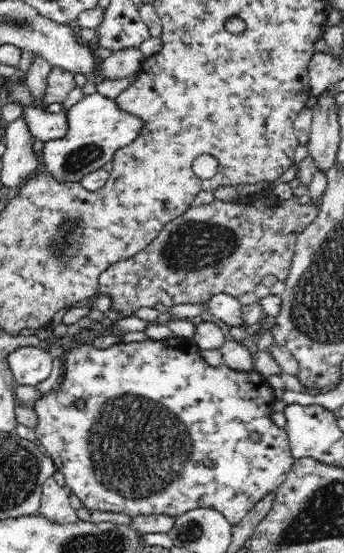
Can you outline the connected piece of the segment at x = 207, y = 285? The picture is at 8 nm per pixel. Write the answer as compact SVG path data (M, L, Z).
M259 192L232 202L213 198L209 204L190 207L183 215L166 223L161 233L133 257L117 261L103 270L98 279L98 295L108 295L111 308L125 318L135 315L141 307L155 308L157 303L169 308L181 304L205 304L215 293L229 293L238 299L244 293L254 292L265 275L287 279L297 237L317 214L317 205L312 202L301 204L297 196L278 200L277 197L264 197Z

